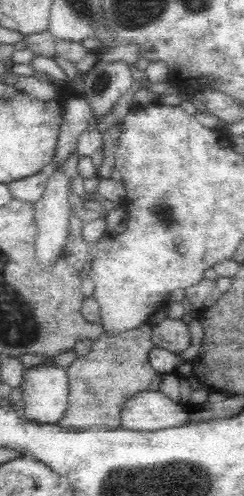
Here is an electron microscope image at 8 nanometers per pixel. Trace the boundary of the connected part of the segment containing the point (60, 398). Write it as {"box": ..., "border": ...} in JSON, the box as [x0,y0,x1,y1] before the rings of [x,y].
{"box":[19,365,68,424],"border":[[[56,365],[27,368],[19,386],[25,405],[25,419],[35,424],[57,424],[68,406],[66,369]]]}

